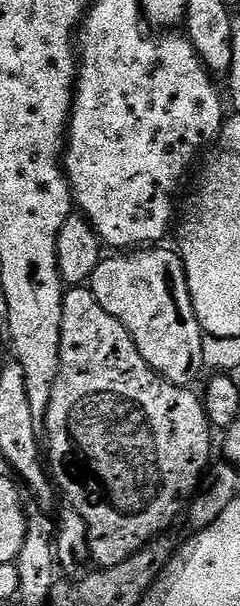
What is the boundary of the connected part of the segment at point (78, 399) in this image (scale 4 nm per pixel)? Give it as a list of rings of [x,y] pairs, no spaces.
[[[84,285],[74,287],[65,290],[64,300],[62,301],[62,341],[60,342],[60,368],[58,369],[58,377],[54,381],[52,386],[54,389],[54,394],[50,396],[50,409],[48,410],[48,415],[42,421],[42,427],[48,430],[48,437],[46,433],[46,463],[50,468],[51,478],[54,480],[55,486],[58,488],[62,494],[68,498],[67,506],[71,510],[76,511],[81,517],[82,521],[86,521],[86,529],[88,530],[88,548],[92,554],[92,563],[95,564],[97,568],[101,567],[113,567],[118,565],[122,561],[126,561],[134,553],[138,553],[138,549],[142,549],[146,546],[151,539],[156,538],[158,535],[163,535],[169,530],[168,526],[175,521],[176,518],[181,518],[182,512],[187,508],[191,498],[196,494],[210,464],[213,462],[214,456],[212,456],[212,434],[214,434],[214,428],[209,423],[207,415],[204,412],[204,400],[199,394],[195,395],[195,390],[189,389],[187,387],[179,387],[174,385],[170,381],[166,381],[161,375],[153,369],[150,365],[146,365],[146,361],[142,357],[142,353],[138,353],[138,349],[134,345],[134,341],[130,337],[130,333],[126,333],[126,329],[118,322],[114,317],[110,317],[110,313],[106,313],[106,309],[102,309],[102,305],[98,305],[98,301],[94,297],[94,293]]]

